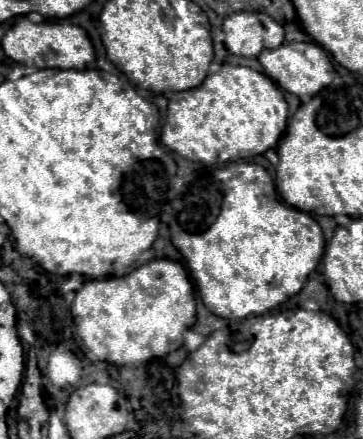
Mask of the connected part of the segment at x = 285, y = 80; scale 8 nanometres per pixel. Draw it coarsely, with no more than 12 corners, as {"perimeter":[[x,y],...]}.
{"perimeter":[[283,43],[257,59],[275,83],[311,97],[331,83],[315,43]]}

